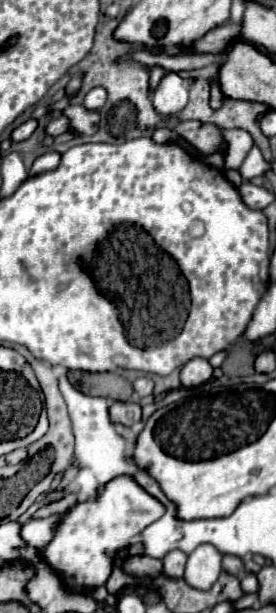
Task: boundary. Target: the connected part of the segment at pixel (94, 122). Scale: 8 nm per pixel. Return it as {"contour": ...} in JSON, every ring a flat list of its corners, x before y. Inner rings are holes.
{"contour":[[70,105,64,115,70,119,70,127,84,135,94,135,100,123,98,111,86,111,82,105]]}

